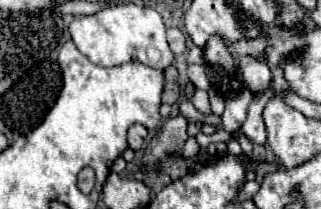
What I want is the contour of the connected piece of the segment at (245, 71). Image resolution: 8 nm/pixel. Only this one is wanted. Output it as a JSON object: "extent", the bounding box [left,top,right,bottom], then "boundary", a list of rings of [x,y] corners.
{"extent":[235,56,271,93],"boundary":[[[235,56],[239,62],[239,78],[253,93],[266,89],[271,81],[271,71],[266,63],[261,63],[250,56]]]}

